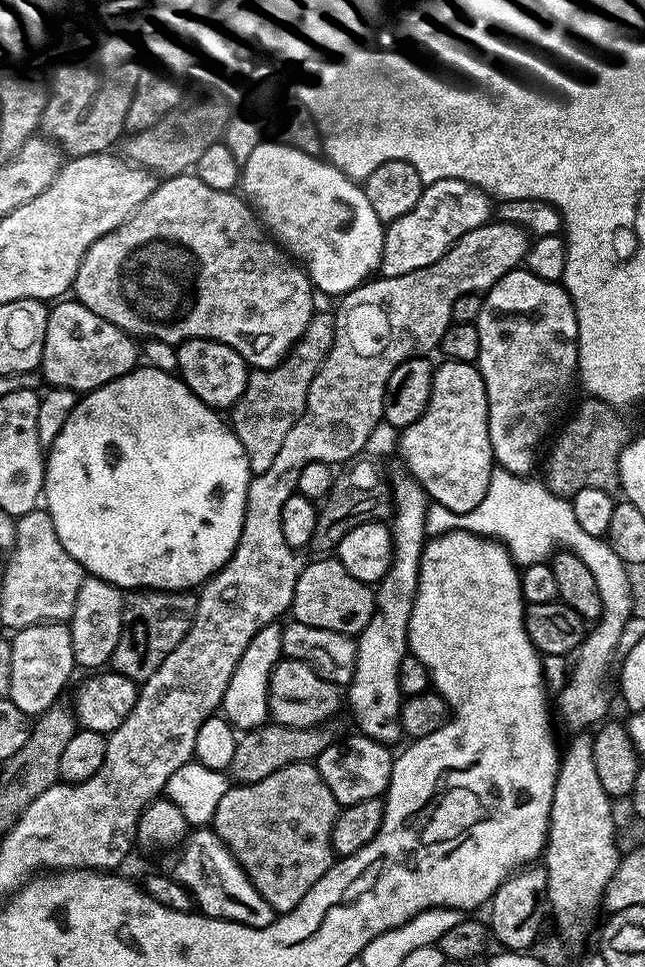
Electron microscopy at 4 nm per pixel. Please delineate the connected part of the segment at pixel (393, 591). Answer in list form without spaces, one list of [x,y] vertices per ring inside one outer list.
[[[407,471],[391,473],[392,485],[392,561],[390,570],[375,585],[376,605],[370,622],[360,635],[355,637],[356,666],[352,680],[346,685],[346,704],[352,707],[352,716],[361,733],[377,740],[379,744],[395,746],[402,740],[400,705],[402,693],[398,686],[398,670],[402,658],[409,655],[408,627],[410,614],[414,610],[414,598],[418,594],[418,574],[422,562],[422,550],[426,543],[426,514],[428,493]]]

